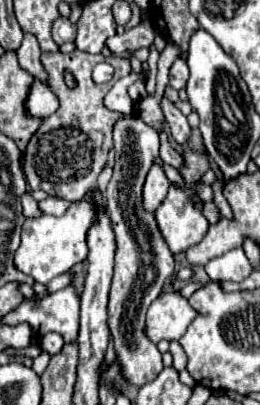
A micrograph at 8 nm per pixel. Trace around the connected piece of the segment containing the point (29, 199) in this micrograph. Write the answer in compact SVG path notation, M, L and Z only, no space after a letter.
M29 192L23 194L21 202L23 202L23 214L25 214L25 218L39 218L39 216L43 216L43 214L39 214L39 206L37 206L37 202L33 200L33 196Z

